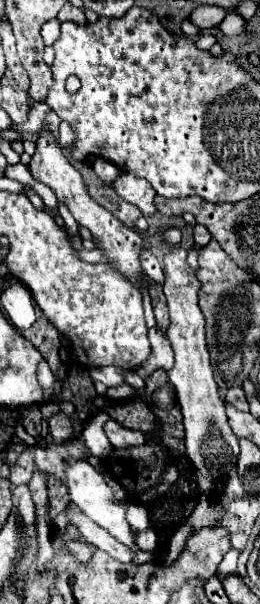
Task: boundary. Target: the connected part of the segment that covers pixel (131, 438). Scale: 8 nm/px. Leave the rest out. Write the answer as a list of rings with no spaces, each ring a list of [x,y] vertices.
[[[108,421],[104,425],[104,431],[110,439],[110,443],[116,447],[116,449],[128,449],[128,447],[134,447],[134,445],[144,445],[146,439],[140,431],[132,431],[132,429],[124,429],[120,423],[116,421]]]

